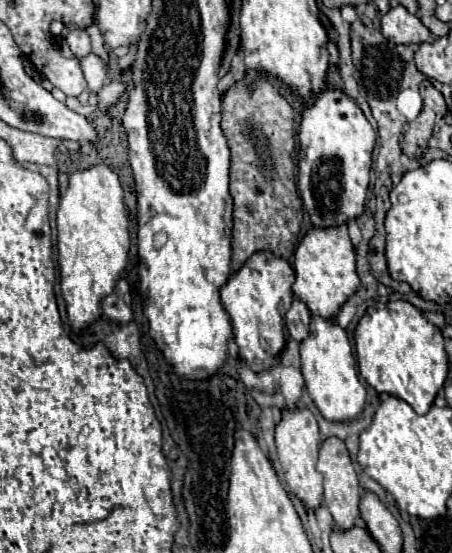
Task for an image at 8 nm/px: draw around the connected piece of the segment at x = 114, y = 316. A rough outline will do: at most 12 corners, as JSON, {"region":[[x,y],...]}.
{"region":[[118,279],[102,311],[112,323],[128,323],[130,285]]}

